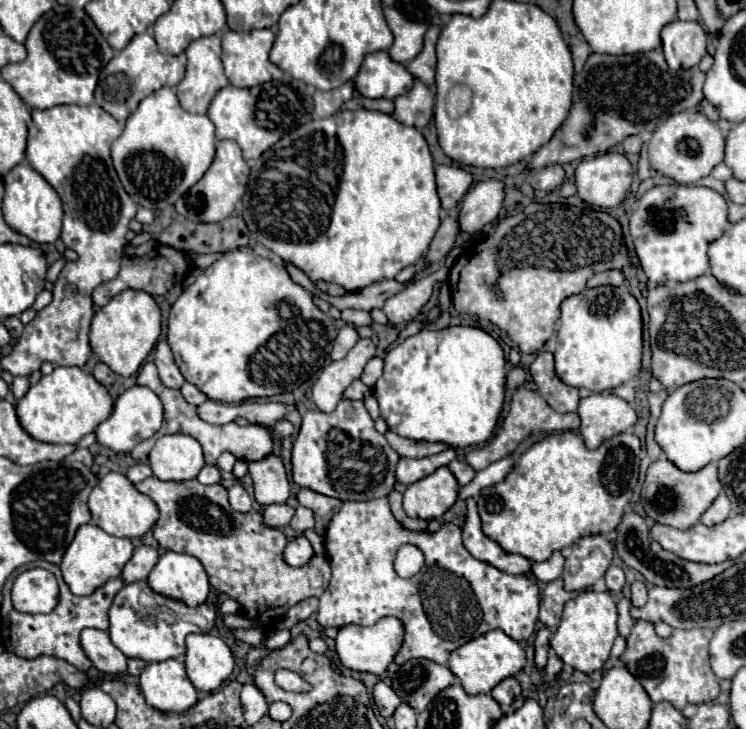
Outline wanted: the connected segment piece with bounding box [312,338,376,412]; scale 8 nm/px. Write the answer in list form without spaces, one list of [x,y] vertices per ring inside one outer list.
[[[360,338],[358,344],[338,362],[330,362],[312,388],[312,400],[322,412],[332,412],[342,400],[342,392],[362,376],[366,362],[376,354],[376,346],[368,338]]]

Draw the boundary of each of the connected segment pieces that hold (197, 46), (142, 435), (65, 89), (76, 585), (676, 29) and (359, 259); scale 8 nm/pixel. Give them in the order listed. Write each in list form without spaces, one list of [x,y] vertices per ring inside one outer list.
[[[220,36],[198,38],[198,40],[194,40],[194,42],[186,48],[186,58],[188,58],[186,76],[184,76],[184,80],[176,86],[178,100],[180,100],[180,104],[182,104],[184,110],[188,110],[188,112],[192,112],[192,114],[206,114],[206,112],[208,112],[208,106],[210,106],[210,100],[214,98],[214,94],[216,94],[220,88],[228,86],[228,78],[226,78],[226,74],[224,74],[220,54],[222,54]]]
[[[132,386],[124,394],[118,396],[114,404],[114,412],[106,422],[102,422],[96,428],[98,442],[106,448],[112,448],[114,452],[130,452],[136,444],[142,440],[148,440],[154,436],[162,426],[162,402],[160,398],[146,386]]]
[[[60,4],[32,26],[24,46],[28,50],[28,58],[6,64],[2,68],[2,78],[30,108],[38,110],[58,104],[92,104],[98,74],[114,56],[112,48],[82,8],[66,8]]]
[[[84,524],[78,528],[72,544],[64,552],[64,558],[60,562],[60,570],[64,576],[64,582],[68,584],[70,592],[76,596],[88,596],[94,590],[98,590],[102,584],[106,584],[110,578],[120,576],[122,568],[130,560],[134,552],[134,546],[128,538],[116,538],[100,530],[96,524]]]
[[[674,20],[662,30],[662,48],[672,70],[692,68],[706,56],[706,32],[698,22]]]
[[[374,110],[338,112],[330,118],[310,120],[302,128],[296,128],[294,132],[288,132],[268,152],[264,152],[258,160],[252,162],[250,182],[248,182],[248,188],[246,188],[246,194],[244,194],[242,202],[244,202],[242,216],[248,224],[248,230],[256,236],[256,240],[260,244],[264,244],[268,250],[278,254],[282,260],[292,262],[294,266],[304,270],[312,282],[318,282],[318,280],[336,282],[348,292],[362,290],[366,286],[374,284],[374,282],[394,278],[402,268],[406,268],[410,264],[416,264],[428,252],[428,246],[430,246],[430,242],[432,242],[432,238],[434,238],[434,234],[440,226],[440,198],[436,194],[434,162],[432,162],[432,156],[430,156],[430,150],[428,150],[428,144],[426,144],[424,136],[416,128],[400,124],[390,114],[374,112]]]

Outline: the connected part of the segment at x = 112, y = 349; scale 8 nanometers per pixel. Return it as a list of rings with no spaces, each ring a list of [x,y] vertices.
[[[124,290],[114,296],[104,308],[100,308],[92,318],[90,328],[90,346],[98,358],[108,364],[120,376],[132,376],[144,364],[152,352],[160,332],[162,332],[162,314],[156,300],[142,290]]]

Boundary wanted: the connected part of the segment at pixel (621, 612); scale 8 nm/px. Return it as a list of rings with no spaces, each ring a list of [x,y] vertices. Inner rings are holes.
[[[622,596],[618,600],[618,630],[620,630],[620,636],[626,638],[630,634],[632,626],[634,626],[634,620],[630,616],[630,600]]]

